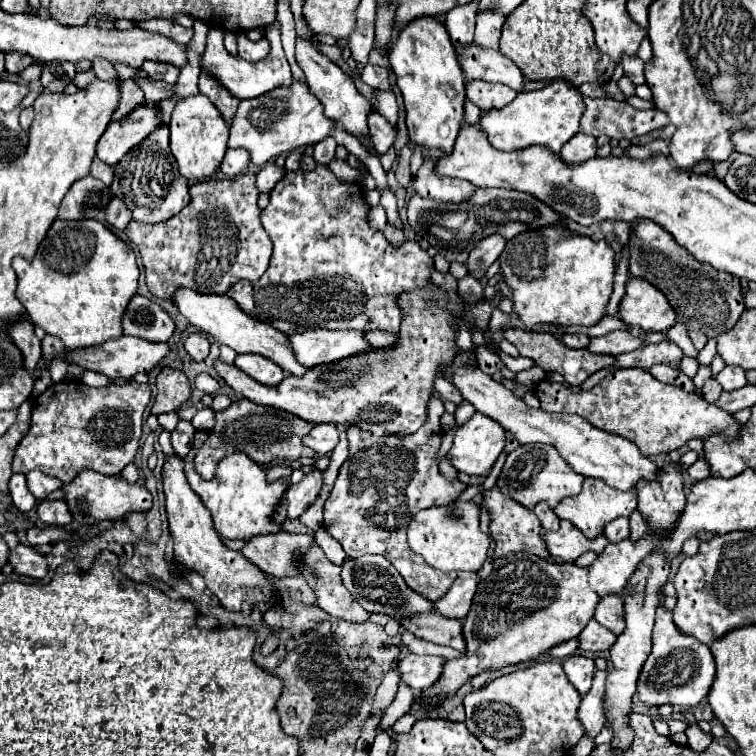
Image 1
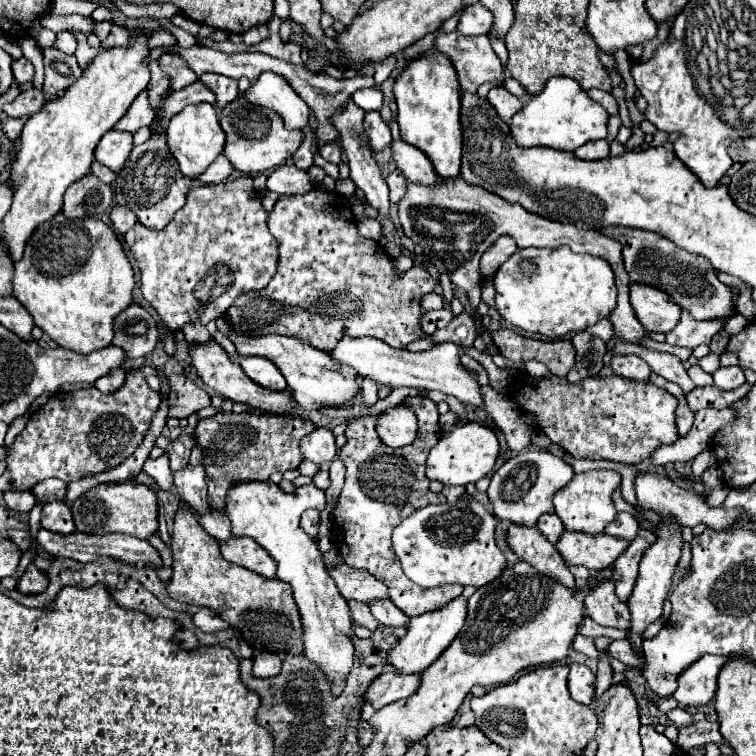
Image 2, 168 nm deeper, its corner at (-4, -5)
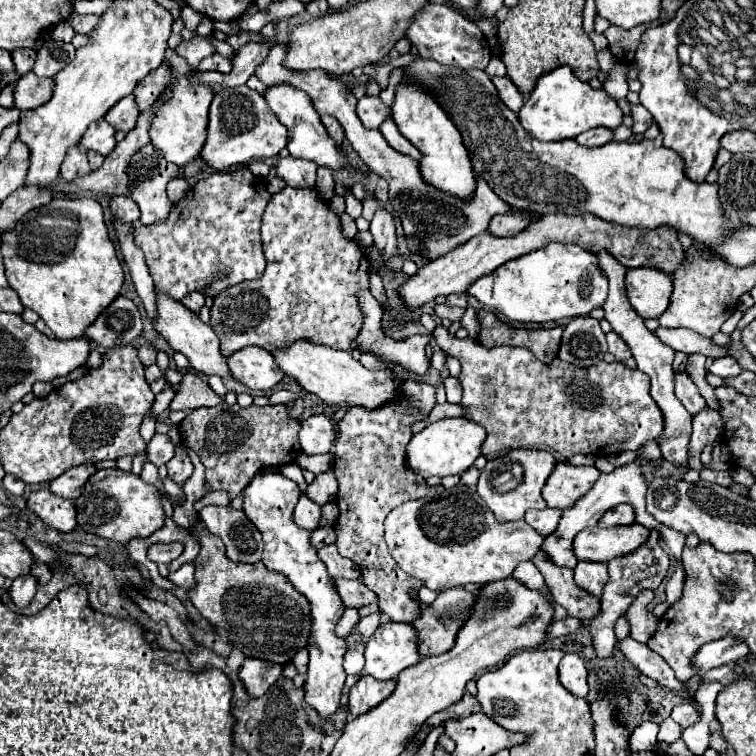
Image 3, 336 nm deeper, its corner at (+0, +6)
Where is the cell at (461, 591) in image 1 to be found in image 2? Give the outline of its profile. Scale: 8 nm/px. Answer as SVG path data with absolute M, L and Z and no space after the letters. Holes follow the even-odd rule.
M458 596L456 600L452 600L450 604L446 604L444 608L436 610L436 612L428 612L422 616L412 618L412 622L408 622L410 626L406 628L406 634L402 638L396 640L396 644L388 650L388 666L406 666L412 662L412 668L394 668L398 674L420 674L424 672L446 648L448 644L456 638L456 632L460 632L462 624L464 624L464 608L466 608L466 598Z

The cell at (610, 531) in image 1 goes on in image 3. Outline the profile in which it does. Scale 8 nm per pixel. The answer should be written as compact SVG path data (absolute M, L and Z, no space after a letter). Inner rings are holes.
M626 503L618 505L610 511L606 511L600 521L606 525L630 525L630 523L634 523L634 509L632 509L632 505L626 505Z

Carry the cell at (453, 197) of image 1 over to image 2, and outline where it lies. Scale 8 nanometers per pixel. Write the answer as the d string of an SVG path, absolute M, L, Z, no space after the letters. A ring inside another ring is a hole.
M392 140L392 158L406 180L412 180L416 184L436 184L440 180L428 156L422 150L406 144L404 140Z

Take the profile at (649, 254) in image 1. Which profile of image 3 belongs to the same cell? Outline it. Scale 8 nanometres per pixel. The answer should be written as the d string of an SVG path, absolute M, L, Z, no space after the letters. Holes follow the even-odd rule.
M554 213L554 215L544 215L540 217L538 223L532 223L528 229L520 231L514 237L492 237L490 233L480 233L472 237L468 243L452 249L444 257L436 261L428 261L422 269L418 269L416 275L410 277L408 283L404 283L398 291L404 297L406 305L410 309L416 309L440 295L450 295L450 293L462 293L472 285L472 281L492 273L496 267L502 263L516 259L528 251L540 249L548 243L576 243L582 245L586 251L600 251L608 249L624 267L652 267L660 269L668 275L672 275L682 263L684 263L684 247L678 239L678 233L668 227L660 229L628 229L616 223L608 223L600 217L592 217L592 213L584 215L564 215L564 213Z

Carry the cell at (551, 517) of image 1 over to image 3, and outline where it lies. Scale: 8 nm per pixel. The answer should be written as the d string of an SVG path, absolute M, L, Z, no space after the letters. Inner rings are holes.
M530 509L526 513L526 523L530 527L534 527L542 537L548 537L556 527L558 527L558 521L560 521L560 515L562 511L560 509Z

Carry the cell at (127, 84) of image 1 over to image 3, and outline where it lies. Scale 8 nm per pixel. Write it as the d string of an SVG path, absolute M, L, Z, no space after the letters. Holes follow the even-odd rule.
M134 95L124 97L124 101L118 101L116 107L112 107L106 117L104 117L114 129L122 129L122 131L130 131L136 125L138 119L138 105Z

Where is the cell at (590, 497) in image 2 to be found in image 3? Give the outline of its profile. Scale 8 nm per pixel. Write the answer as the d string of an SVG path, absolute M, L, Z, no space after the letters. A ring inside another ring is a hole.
M558 461L556 469L548 477L542 497L548 503L548 507L556 509L572 509L572 505L592 489L596 479L600 477L600 471L592 467L572 467L562 461Z

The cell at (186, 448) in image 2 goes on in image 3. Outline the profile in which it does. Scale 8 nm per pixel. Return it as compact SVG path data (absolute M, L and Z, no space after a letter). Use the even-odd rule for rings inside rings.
M154 435L148 443L148 457L156 467L166 465L172 459L172 453L176 453L176 447L172 441L168 441L168 435Z

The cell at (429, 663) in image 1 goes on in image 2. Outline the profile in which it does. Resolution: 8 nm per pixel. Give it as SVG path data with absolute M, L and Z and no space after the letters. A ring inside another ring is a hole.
M382 672L372 680L364 694L364 702L368 702L374 710L380 710L396 700L412 696L416 692L418 676L396 676L396 672Z

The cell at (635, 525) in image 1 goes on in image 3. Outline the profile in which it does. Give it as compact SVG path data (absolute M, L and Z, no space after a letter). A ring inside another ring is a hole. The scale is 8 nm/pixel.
M650 529L650 537L644 545L640 545L640 549L636 549L636 553L628 555L628 557L616 557L608 563L608 573L610 573L610 579L608 583L604 585L604 593L602 593L602 599L600 599L600 613L592 619L586 621L588 625L588 633L594 641L594 651L596 651L596 657L598 659L608 659L612 657L612 651L614 651L614 645L616 645L616 635L614 635L614 623L620 615L624 615L624 611L628 609L628 605L634 601L634 597L644 591L644 589L656 589L666 573L668 573L668 565L670 565L670 559L666 555L666 551L660 547L660 533L656 529Z

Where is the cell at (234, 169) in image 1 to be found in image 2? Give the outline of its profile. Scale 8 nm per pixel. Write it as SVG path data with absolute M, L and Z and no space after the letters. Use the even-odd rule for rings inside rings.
M220 154L220 156L212 162L212 166L208 166L206 172L202 172L196 180L202 182L202 184L216 184L216 182L228 180L230 174L232 174L232 166L228 166L226 158Z

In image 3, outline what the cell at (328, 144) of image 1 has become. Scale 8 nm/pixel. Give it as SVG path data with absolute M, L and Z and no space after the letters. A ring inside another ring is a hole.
M322 115L322 123L324 123L328 135L336 141L336 145L340 145L342 139L344 139L344 129L342 129L342 125L340 125L334 117L328 117L328 115Z

